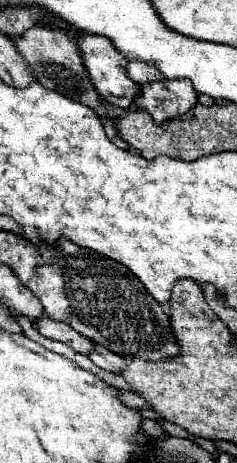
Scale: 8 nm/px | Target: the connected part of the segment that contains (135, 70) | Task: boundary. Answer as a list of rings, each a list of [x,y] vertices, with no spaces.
[[[135,61],[127,65],[127,75],[139,85],[151,83],[151,81],[163,81],[161,73],[157,73],[157,69],[153,69],[153,65],[141,65]]]

